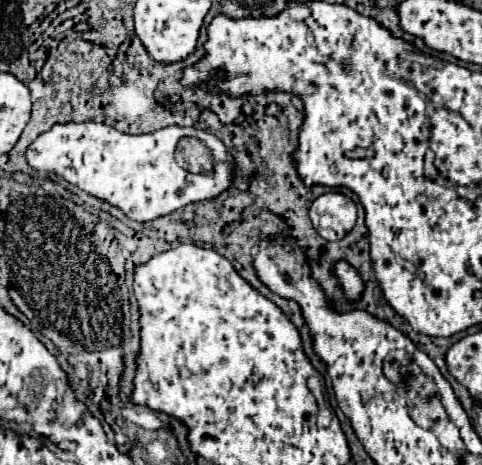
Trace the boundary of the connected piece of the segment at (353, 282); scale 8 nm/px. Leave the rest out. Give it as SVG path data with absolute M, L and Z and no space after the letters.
M340 263L338 267L334 267L334 275L340 279L340 285L344 287L344 293L346 293L346 297L350 301L354 301L354 299L360 297L364 285L362 285L358 273L348 263Z

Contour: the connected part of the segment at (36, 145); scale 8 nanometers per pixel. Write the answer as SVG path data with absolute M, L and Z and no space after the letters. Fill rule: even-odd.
M64 123L64 125L54 125L50 131L42 133L26 151L26 161L42 171L50 171L56 175L62 175L68 183L78 185L80 189L84 189L86 193L100 197L116 207L120 207L130 219L146 223L146 221L154 221L162 215L168 215L180 207L186 207L188 203L196 203L196 201L206 201L206 199L214 199L220 193L228 191L232 187L232 181L236 177L236 161L230 153L230 149L210 131L206 129L198 129L198 127L164 127L152 133L144 133L144 135L128 135L122 131L116 131L114 127L108 125L100 125L100 123ZM180 137L198 137L200 141L206 143L206 147L212 151L214 159L216 159L216 167L214 167L214 175L210 175L210 179L198 179L198 175L190 175L188 171L184 171L182 167L178 167L176 159L174 159L174 149Z

